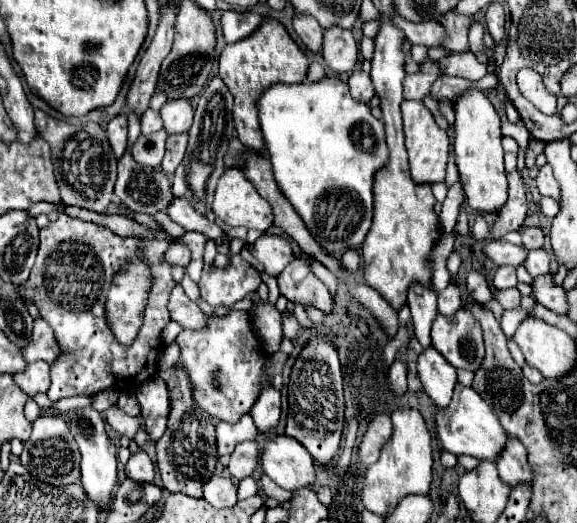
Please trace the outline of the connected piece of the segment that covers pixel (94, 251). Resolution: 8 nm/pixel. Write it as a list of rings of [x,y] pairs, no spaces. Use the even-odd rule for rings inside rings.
[[[61,214],[55,222],[47,224],[47,228],[41,230],[39,240],[41,244],[35,268],[31,270],[29,280],[19,286],[19,292],[35,302],[43,320],[47,320],[55,330],[57,342],[63,352],[63,356],[55,364],[51,364],[51,386],[47,390],[47,396],[53,402],[71,396],[93,396],[105,388],[121,390],[123,380],[125,390],[131,392],[141,382],[155,376],[157,354],[163,344],[161,330],[169,322],[167,302],[171,290],[175,288],[175,282],[171,278],[171,264],[161,262],[161,272],[155,272],[151,294],[147,298],[145,322],[131,346],[125,348],[111,336],[105,322],[105,300],[115,270],[127,258],[141,250],[147,260],[151,260],[151,266],[159,266],[159,254],[163,256],[167,252],[173,238],[165,230],[145,236],[121,238],[107,226],[97,226],[93,222],[83,222]]]

